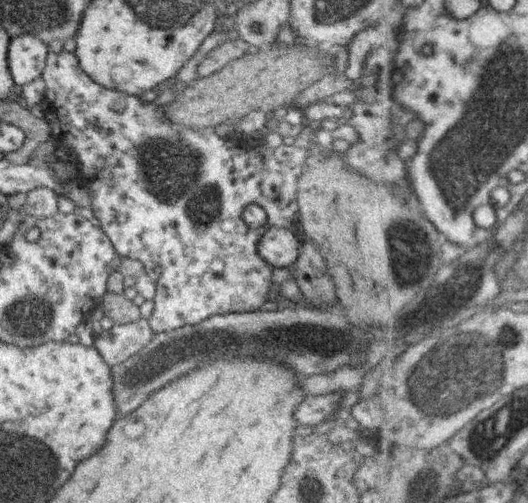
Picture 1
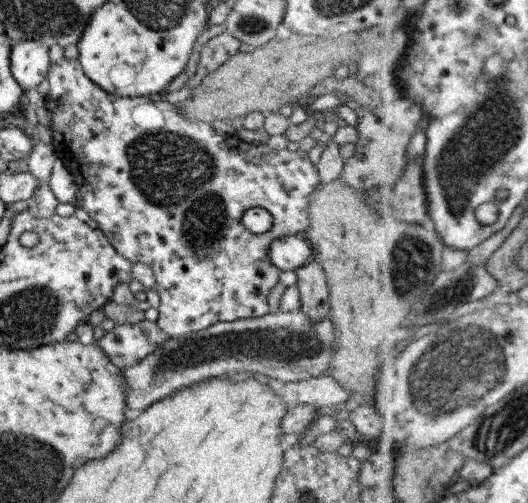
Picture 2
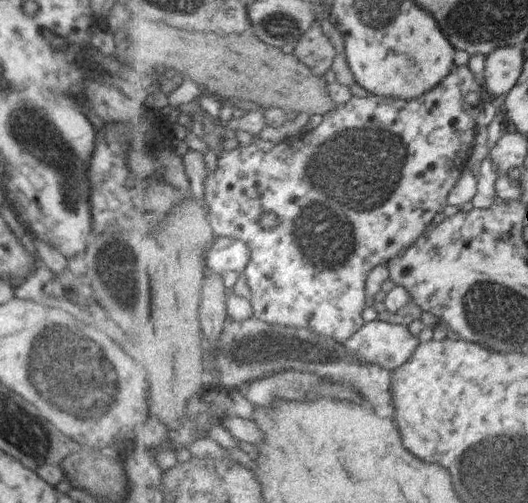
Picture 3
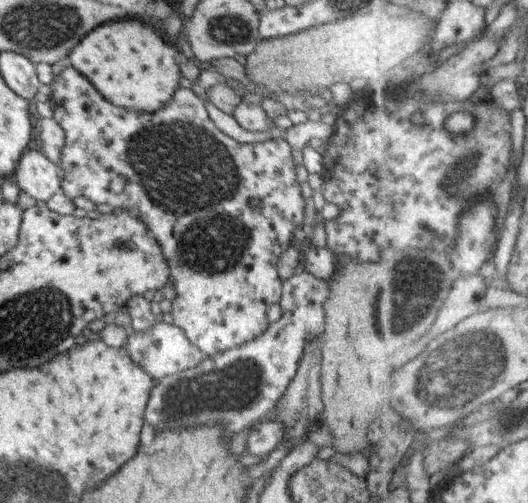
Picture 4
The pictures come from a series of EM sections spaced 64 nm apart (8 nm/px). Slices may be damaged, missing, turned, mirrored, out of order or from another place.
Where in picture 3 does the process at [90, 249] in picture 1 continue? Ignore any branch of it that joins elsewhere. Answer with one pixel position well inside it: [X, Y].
[497, 291]

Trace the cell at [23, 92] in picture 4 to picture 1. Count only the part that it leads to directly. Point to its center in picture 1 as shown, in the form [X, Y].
[27, 56]

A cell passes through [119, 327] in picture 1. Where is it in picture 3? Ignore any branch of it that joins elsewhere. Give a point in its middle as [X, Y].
[386, 345]

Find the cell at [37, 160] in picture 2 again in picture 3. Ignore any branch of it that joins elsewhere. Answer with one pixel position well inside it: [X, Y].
[482, 199]

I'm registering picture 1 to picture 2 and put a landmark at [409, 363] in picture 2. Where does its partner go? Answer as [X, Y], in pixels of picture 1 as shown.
[412, 365]

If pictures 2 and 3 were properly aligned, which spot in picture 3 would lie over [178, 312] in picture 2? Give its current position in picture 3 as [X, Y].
[345, 312]

